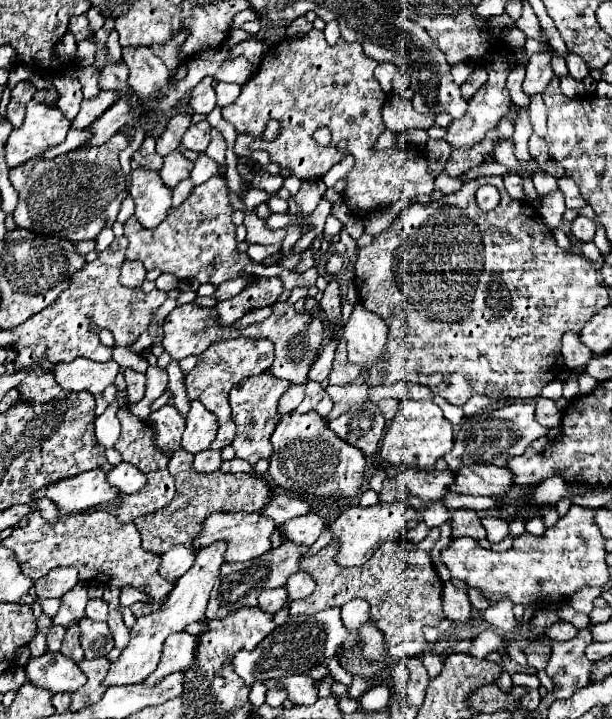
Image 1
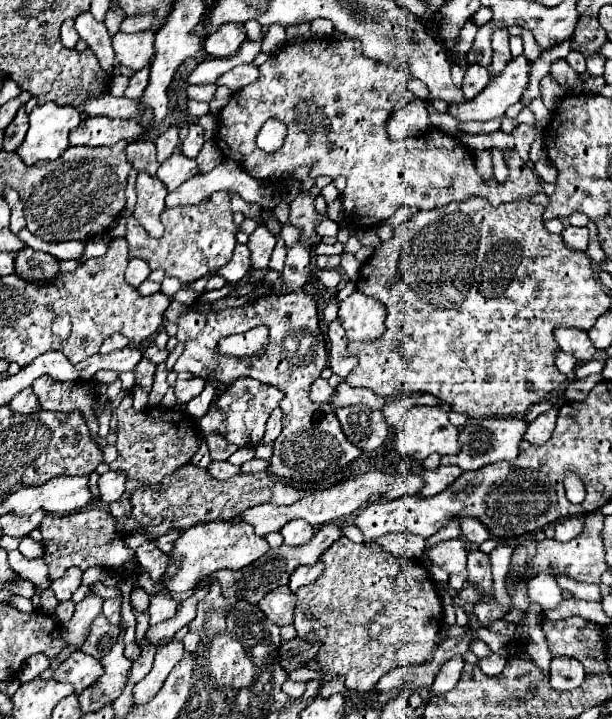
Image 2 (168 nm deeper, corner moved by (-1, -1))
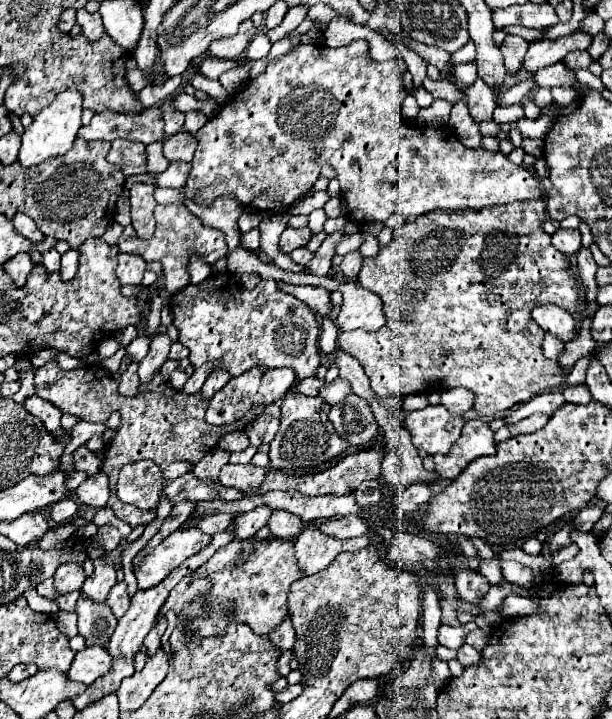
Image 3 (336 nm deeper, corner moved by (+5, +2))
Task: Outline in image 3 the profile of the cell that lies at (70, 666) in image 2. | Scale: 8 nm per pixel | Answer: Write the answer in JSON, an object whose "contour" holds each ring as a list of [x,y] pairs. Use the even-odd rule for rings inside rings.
{"contour":[[[86,647],[76,653],[74,663],[68,671],[68,679],[92,685],[98,677],[112,669],[112,657],[104,647]]]}

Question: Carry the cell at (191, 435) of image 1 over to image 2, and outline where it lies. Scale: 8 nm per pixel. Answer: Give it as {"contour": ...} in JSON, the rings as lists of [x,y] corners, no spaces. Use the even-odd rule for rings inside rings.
{"contour":[[[206,384],[206,388],[204,388],[196,398],[192,398],[192,400],[186,404],[188,414],[194,416],[194,418],[202,418],[202,416],[210,410],[210,402],[212,402],[212,398],[214,398],[214,392],[216,392],[214,386]]]}

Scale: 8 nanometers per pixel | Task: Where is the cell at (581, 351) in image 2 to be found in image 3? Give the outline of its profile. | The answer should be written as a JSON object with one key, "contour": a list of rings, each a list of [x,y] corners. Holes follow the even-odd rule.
{"contour":[[[540,305],[532,311],[532,319],[546,331],[568,343],[576,337],[576,319],[558,305]]]}

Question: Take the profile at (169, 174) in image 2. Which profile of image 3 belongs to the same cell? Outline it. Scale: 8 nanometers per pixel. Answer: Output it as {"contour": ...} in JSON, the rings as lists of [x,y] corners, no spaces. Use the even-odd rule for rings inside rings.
{"contour":[[[174,161],[174,163],[170,163],[170,167],[164,173],[156,175],[158,187],[174,187],[174,189],[180,189],[180,187],[186,185],[188,173],[190,173],[190,163]]]}

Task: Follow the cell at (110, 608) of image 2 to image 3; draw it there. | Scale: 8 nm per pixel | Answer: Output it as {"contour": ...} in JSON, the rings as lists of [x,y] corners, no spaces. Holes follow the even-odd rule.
{"contour":[[[116,583],[116,587],[112,587],[108,599],[106,599],[112,607],[112,613],[116,615],[116,619],[120,619],[128,607],[130,607],[130,595],[128,595],[128,585],[126,583]]]}

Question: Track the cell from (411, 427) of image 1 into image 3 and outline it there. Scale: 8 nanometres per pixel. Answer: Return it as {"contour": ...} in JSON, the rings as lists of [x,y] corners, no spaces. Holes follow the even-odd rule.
{"contour":[[[428,405],[426,409],[412,411],[404,423],[412,435],[412,443],[420,451],[428,455],[448,455],[450,447],[460,437],[464,417],[448,413],[444,405]]]}

